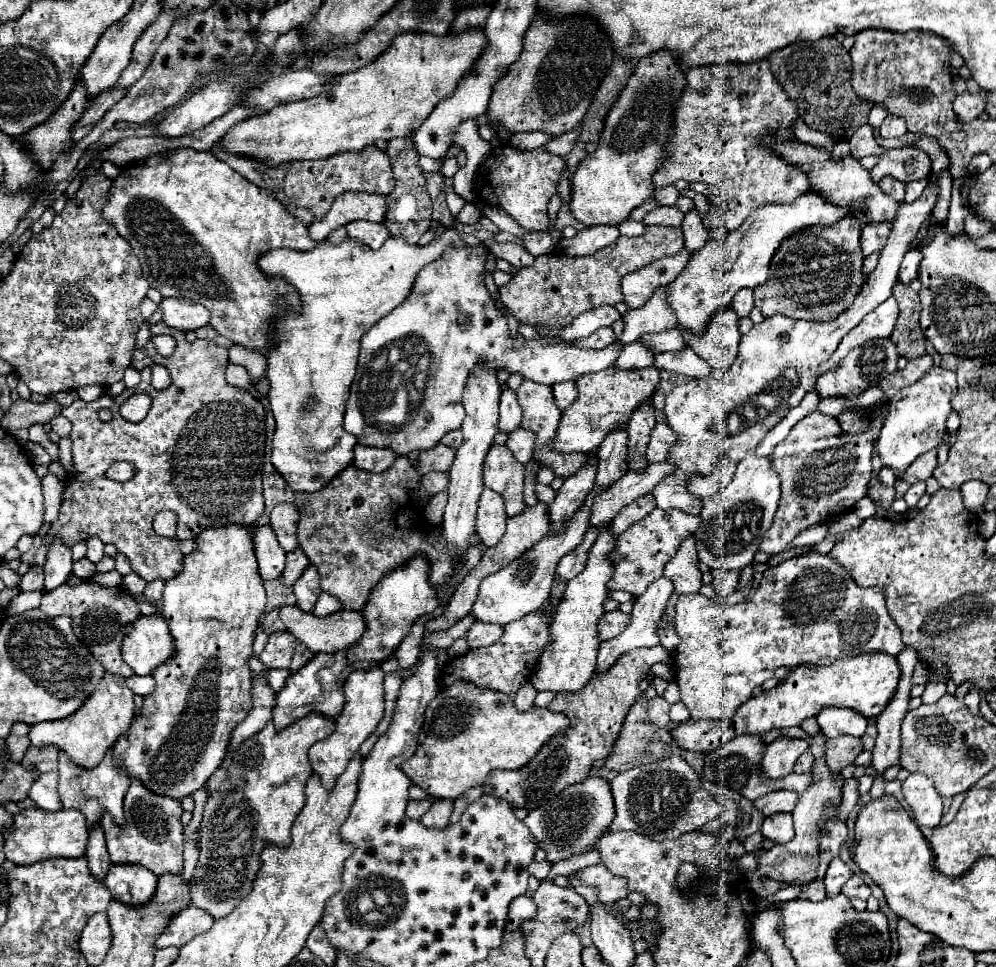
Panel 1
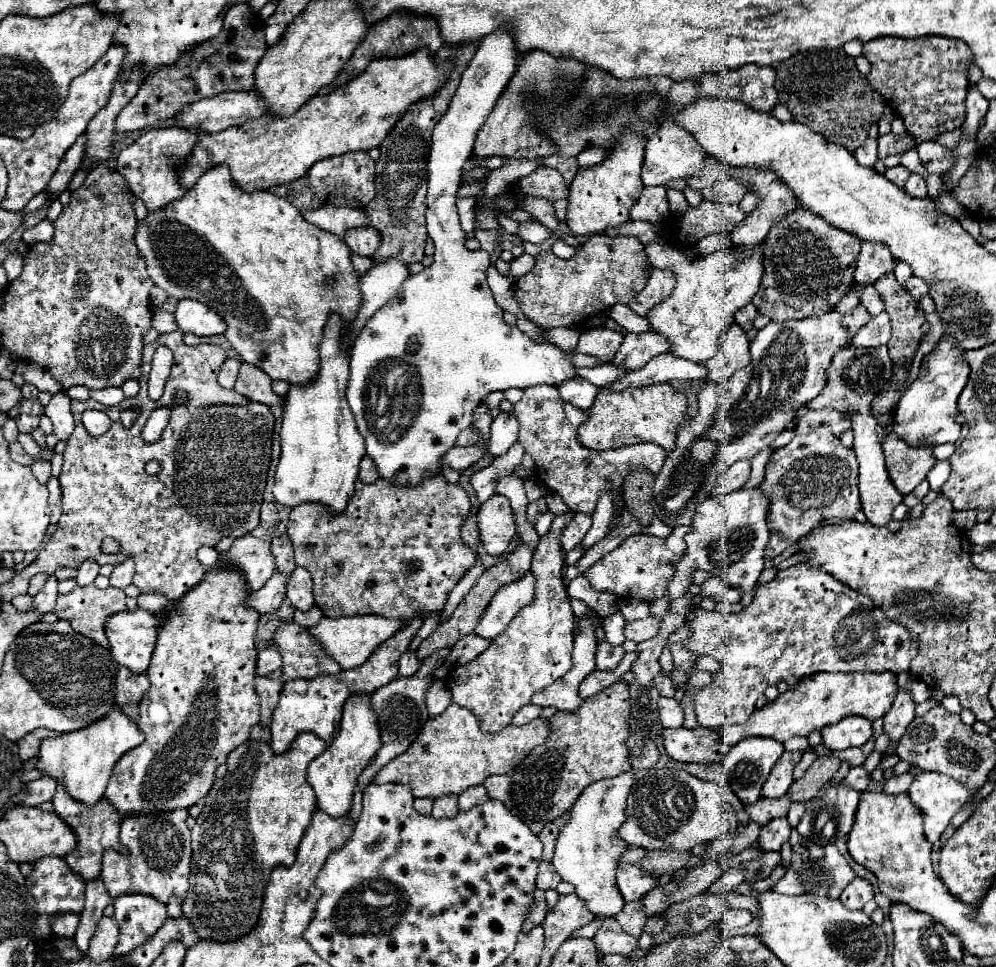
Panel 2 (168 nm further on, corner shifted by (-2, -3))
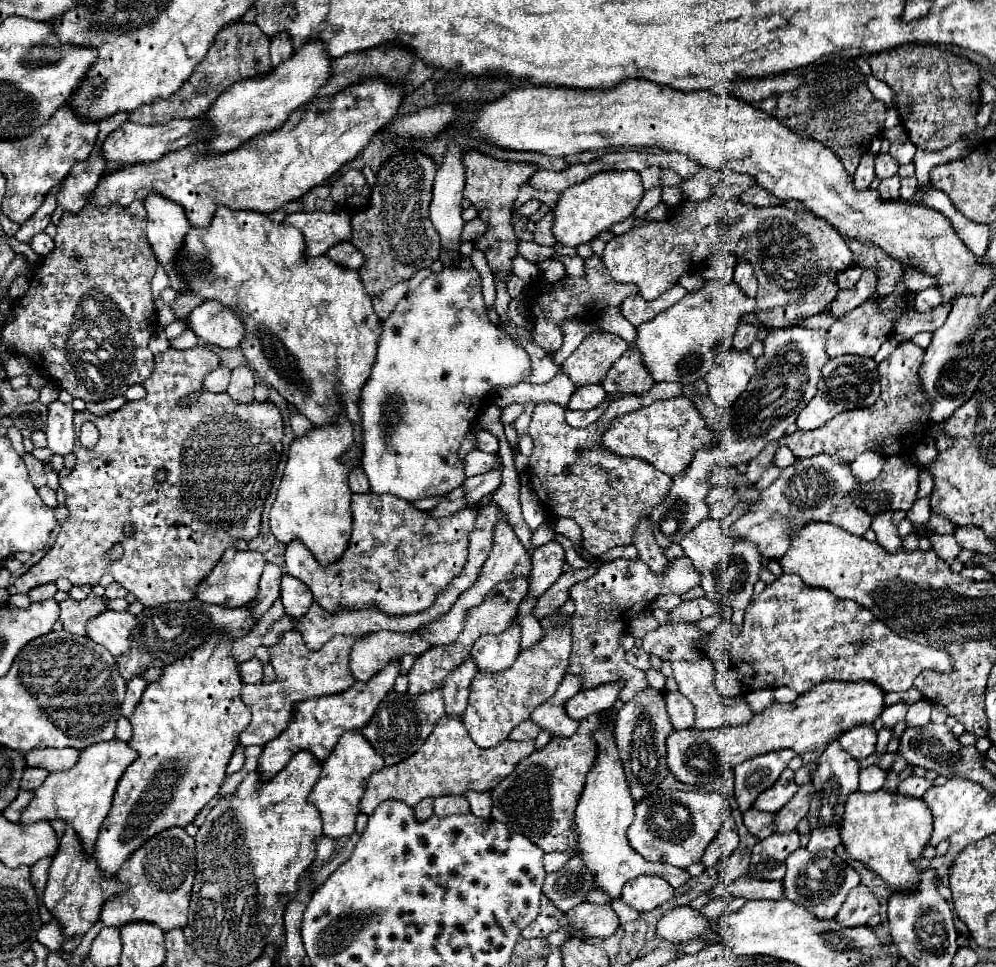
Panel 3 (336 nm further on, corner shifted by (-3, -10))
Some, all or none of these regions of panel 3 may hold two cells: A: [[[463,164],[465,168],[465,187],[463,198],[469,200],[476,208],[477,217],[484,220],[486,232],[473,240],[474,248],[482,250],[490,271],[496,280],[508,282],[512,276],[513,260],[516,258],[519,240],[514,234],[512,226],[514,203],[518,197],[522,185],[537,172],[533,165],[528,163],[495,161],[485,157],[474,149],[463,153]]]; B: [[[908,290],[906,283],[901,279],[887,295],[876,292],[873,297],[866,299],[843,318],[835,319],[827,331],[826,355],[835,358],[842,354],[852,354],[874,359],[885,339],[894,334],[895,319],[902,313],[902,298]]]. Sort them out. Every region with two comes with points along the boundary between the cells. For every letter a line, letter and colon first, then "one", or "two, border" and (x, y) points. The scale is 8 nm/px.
A: one
B: one

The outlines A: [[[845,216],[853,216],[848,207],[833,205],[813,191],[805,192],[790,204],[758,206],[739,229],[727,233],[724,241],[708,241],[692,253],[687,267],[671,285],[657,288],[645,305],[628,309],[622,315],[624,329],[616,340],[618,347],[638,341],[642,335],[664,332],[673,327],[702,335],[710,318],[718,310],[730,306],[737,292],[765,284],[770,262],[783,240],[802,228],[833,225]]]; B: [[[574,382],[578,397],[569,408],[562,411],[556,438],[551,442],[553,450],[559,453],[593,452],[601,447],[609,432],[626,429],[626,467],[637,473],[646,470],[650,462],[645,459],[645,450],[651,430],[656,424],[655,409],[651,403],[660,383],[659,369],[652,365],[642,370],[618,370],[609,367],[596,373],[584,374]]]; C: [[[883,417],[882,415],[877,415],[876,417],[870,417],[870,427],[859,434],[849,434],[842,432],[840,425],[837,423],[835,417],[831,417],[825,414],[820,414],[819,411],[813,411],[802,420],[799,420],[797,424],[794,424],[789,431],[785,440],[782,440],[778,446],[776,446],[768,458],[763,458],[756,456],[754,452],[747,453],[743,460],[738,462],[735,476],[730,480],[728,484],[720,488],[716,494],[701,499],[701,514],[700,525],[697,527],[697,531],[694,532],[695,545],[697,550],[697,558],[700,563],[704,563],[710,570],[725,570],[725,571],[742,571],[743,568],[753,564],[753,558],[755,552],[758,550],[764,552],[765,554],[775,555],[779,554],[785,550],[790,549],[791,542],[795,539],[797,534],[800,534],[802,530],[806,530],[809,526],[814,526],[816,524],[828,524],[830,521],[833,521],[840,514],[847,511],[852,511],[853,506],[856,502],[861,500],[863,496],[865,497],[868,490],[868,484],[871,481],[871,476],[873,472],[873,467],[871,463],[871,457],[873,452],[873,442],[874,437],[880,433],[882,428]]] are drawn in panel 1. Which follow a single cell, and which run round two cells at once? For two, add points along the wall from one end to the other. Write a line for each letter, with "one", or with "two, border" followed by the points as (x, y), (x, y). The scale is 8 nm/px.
A: two, border (668, 287), (666, 301), (669, 309), (675, 316), (677, 326)
B: two, border (650, 404), (648, 402), (643, 403), (629, 417), (626, 429)
C: two, border (768, 458), (772, 469), (779, 478), (780, 494), (771, 525), (762, 535), (758, 549)

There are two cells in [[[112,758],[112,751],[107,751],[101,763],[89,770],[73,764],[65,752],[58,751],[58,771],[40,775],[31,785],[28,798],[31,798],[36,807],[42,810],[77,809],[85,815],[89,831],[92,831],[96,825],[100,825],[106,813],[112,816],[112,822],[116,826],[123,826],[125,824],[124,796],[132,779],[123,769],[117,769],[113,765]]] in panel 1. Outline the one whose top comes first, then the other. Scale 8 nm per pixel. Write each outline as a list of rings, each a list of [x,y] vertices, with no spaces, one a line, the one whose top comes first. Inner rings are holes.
[[[58,751],[58,791],[62,809],[77,809],[85,815],[89,831],[92,831],[96,825],[100,825],[106,813],[112,816],[112,822],[116,826],[125,824],[124,796],[132,779],[123,769],[117,769],[113,765],[112,758],[112,751],[107,751],[101,763],[89,770],[73,764],[65,752]]]
[[[58,771],[40,775],[31,785],[28,798],[42,810],[56,811],[62,809],[58,791]]]

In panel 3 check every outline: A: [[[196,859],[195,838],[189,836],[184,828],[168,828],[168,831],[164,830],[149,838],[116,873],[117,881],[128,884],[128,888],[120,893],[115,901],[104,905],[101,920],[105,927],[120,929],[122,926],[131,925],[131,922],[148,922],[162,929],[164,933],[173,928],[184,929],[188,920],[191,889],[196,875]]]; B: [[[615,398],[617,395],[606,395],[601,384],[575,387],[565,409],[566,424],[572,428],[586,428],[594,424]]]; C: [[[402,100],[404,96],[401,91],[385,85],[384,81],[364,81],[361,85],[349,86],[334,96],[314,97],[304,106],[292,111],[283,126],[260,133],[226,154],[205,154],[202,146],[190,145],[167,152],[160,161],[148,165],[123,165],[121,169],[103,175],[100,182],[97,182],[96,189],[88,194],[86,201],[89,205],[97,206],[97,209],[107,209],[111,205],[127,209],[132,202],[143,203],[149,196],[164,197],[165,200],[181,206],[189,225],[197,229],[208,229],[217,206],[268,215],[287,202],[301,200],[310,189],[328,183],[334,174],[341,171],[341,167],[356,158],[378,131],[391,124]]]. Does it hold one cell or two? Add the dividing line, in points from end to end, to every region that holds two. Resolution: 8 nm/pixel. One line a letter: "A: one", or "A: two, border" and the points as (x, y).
A: one
B: two, border (607, 395), (600, 405), (592, 409), (567, 409)
C: one

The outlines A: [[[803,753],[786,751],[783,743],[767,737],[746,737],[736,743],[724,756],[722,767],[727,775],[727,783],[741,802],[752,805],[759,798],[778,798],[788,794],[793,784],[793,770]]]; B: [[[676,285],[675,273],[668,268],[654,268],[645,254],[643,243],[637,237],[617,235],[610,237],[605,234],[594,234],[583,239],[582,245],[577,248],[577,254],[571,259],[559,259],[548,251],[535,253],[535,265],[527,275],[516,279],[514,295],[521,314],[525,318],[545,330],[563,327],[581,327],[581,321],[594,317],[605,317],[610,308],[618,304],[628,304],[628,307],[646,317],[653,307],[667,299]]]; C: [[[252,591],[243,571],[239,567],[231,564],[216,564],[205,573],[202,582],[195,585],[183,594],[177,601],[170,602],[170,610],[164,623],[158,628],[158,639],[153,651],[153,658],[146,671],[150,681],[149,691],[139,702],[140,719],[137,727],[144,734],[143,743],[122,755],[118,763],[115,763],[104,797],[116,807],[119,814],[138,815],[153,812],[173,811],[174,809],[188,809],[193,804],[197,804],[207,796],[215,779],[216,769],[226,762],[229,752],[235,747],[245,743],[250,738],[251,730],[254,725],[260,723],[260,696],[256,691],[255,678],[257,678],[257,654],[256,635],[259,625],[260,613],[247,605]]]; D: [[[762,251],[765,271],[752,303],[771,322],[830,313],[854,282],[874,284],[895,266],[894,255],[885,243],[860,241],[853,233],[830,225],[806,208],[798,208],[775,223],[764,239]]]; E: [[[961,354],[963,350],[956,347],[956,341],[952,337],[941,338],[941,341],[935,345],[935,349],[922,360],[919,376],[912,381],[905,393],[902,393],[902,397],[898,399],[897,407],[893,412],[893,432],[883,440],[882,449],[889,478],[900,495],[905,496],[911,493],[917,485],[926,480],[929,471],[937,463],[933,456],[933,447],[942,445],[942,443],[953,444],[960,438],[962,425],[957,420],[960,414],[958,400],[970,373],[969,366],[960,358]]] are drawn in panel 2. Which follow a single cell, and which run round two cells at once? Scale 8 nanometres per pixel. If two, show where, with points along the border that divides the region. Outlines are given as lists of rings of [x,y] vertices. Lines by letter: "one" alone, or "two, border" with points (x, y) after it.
A: two, border (785, 749), (769, 769), (768, 776), (762, 784), (762, 797)
B: two, border (654, 268), (649, 272), (646, 283), (628, 301), (628, 304)
C: one
D: two, border (862, 241), (859, 245), (859, 252), (855, 263), (854, 281)
E: two, border (893, 432), (909, 446), (930, 446), (932, 448)

